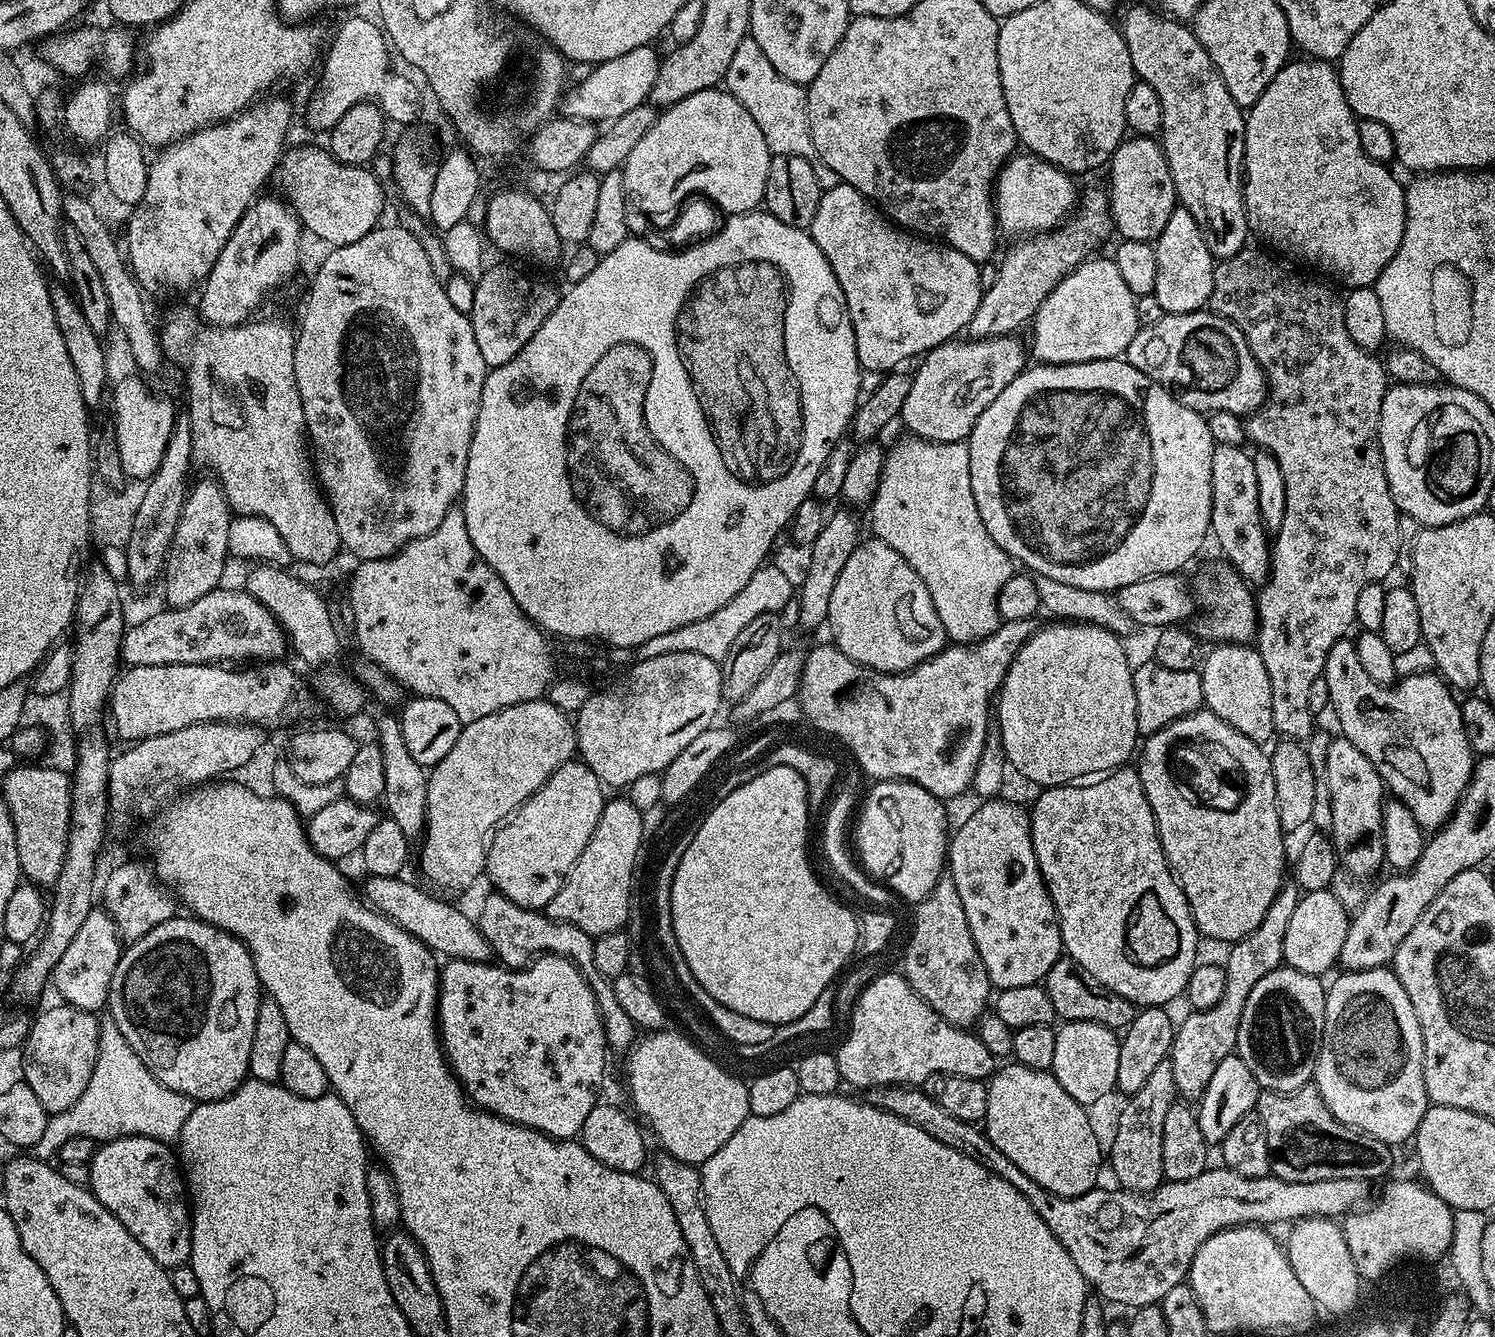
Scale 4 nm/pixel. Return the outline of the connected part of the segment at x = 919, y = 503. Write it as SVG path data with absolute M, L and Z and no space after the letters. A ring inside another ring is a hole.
M919 438L907 439L887 449L880 485L870 505L871 535L886 542L890 550L898 550L914 574L922 578L926 590L930 590L934 610L938 610L938 618L942 618L945 637L952 644L975 644L994 634L1002 623L996 600L1007 580L1014 575L1014 561L997 546L990 534L986 534L986 526L982 526L982 514L978 514L974 490L970 486L967 443L931 444Z

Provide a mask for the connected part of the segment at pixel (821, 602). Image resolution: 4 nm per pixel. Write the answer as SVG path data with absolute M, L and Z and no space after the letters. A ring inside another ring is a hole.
M836 512L833 516L831 513L825 519L822 534L818 534L811 548L807 549L808 573L805 574L804 581L799 581L798 584L798 599L802 606L800 628L803 631L812 632L815 628L823 629L827 625L830 614L830 594L834 594L834 582L838 582L838 574L842 574L850 554L854 554L854 550L862 542L860 524L851 516L853 513L848 512Z

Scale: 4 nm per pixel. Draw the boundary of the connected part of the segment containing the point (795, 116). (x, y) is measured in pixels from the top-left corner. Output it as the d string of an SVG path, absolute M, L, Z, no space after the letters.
M751 38L745 40L740 53L730 64L726 77L726 90L734 98L738 98L738 102L742 102L746 110L750 110L750 118L754 118L754 122L758 122L758 126L766 130L768 148L773 156L806 158L806 162L813 164L814 178L818 178L818 186L821 190L832 188L837 184L834 170L830 170L830 166L817 162L814 142L809 133L807 87L782 78L782 74L774 70L770 58L762 54L762 46L758 46L756 40Z

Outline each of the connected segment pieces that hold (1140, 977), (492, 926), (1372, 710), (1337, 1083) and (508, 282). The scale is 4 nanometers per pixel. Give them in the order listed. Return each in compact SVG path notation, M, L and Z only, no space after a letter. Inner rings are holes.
M1125 766L1095 782L1084 782L1079 786L1063 788L1045 788L1039 794L1041 796L1033 802L1032 808L1030 807L1032 845L1034 858L1038 862L1038 870L1042 874L1045 886L1048 887L1048 896L1056 907L1056 920L1060 924L1060 943L1063 951L1080 967L1081 972L1088 979L1096 981L1101 988L1105 988L1113 996L1126 998L1141 1009L1168 1006L1171 1000L1176 1000L1179 996L1181 999L1190 982L1190 974L1196 969L1198 963L1198 957L1196 957L1198 933L1186 894L1181 890L1180 883L1172 875L1172 868L1168 865L1168 859L1158 834L1154 810L1146 798L1146 790L1142 786L1139 771L1135 767Z
M499 894L491 895L485 898L484 905L480 908L478 923L486 942L492 947L493 957L503 967L515 970L528 967L533 960L545 954L567 956L580 971L596 999L609 1049L613 1053L627 1053L637 1043L638 1029L634 1022L630 1022L626 1010L618 1006L618 998L614 998L611 983L600 976L598 966L594 966L593 937L586 935L584 931L575 928L572 924L549 920L543 911L522 908Z
M1348 638L1330 650L1322 678L1330 690L1330 708L1333 713L1336 711L1336 720L1344 731L1341 732L1343 739L1354 742L1354 746L1374 762L1374 770L1384 779L1385 789L1410 810L1420 829L1443 828L1459 807L1474 771L1474 753L1460 713L1462 704L1452 697L1453 689L1436 674L1412 675L1395 686L1378 686L1370 682L1366 670L1362 670L1355 643Z
M1391 967L1368 968L1364 972L1344 974L1341 980L1336 980L1326 992L1326 1018L1324 1019L1324 1037L1320 1043L1320 1053L1314 1065L1316 1080L1314 1087L1320 1091L1320 1097L1326 1102L1330 1114L1340 1124L1347 1128L1354 1128L1357 1132L1364 1132L1375 1140L1380 1140L1389 1146L1397 1146L1403 1140L1411 1141L1416 1135L1422 1118L1428 1113L1430 1101L1424 1085L1424 1047L1422 1046L1422 1026L1418 1026L1418 1014L1414 1014L1414 1006L1410 1002L1410 994L1402 986Z
M489 267L481 279L475 281L475 289L470 319L478 350L482 350L482 358L488 363L489 369L501 368L513 360L524 349L526 342L538 334L546 318L554 314L562 299L554 285L531 280L512 268Z

